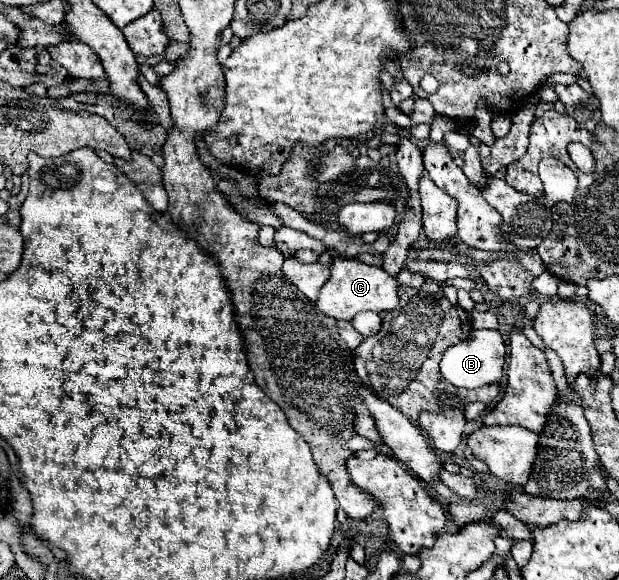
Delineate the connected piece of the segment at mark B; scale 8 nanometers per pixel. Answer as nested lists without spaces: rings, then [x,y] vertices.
[[[472,330],[470,336],[456,346],[450,346],[446,354],[440,360],[440,372],[442,376],[462,388],[480,388],[492,382],[500,382],[502,370],[504,370],[504,360],[506,360],[506,348],[504,348],[504,338],[498,330]]]

